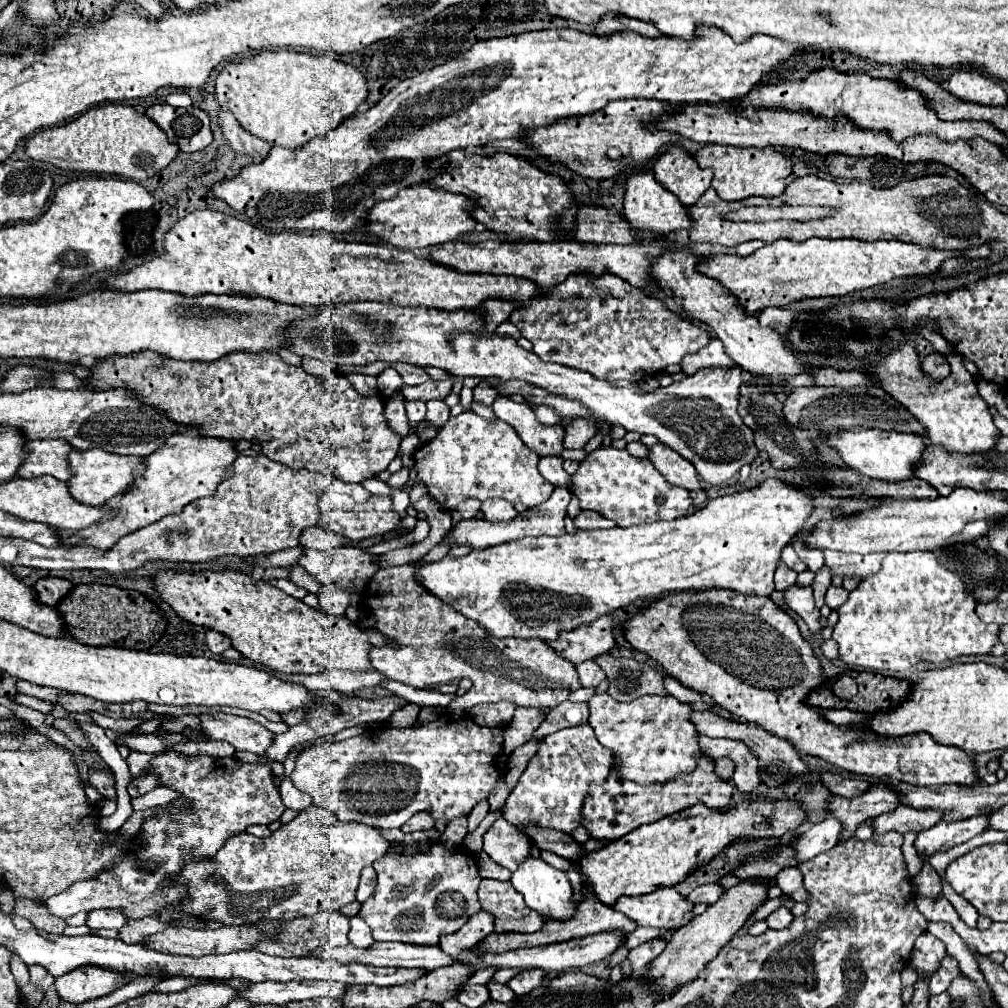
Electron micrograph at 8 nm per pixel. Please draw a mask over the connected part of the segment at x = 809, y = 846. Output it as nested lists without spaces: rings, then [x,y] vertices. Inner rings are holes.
[[[827,818],[809,828],[807,832],[799,834],[789,844],[789,848],[795,852],[795,858],[799,862],[805,862],[821,852],[831,850],[839,842],[839,832],[841,832],[841,822],[837,822],[837,818]]]

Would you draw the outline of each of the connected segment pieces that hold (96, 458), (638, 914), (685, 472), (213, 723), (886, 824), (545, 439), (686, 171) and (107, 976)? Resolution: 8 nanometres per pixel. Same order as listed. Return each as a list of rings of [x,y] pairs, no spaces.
[[[71,450],[69,464],[73,470],[73,478],[69,480],[69,490],[77,502],[85,502],[89,506],[101,506],[115,496],[121,496],[133,488],[137,474],[145,472],[145,462],[141,456],[121,456],[105,450]]]
[[[663,888],[643,896],[621,896],[613,910],[627,914],[639,926],[657,926],[657,928],[679,928],[687,924],[693,904],[689,904],[675,888]]]
[[[655,444],[649,448],[649,460],[667,478],[667,482],[687,488],[689,492],[701,490],[695,466],[689,460],[681,458],[675,450],[669,450],[665,444]]]
[[[201,714],[203,732],[211,740],[225,740],[235,750],[247,750],[255,754],[265,754],[273,744],[275,734],[249,718],[237,718],[233,714]]]
[[[899,806],[897,810],[889,812],[889,814],[881,814],[877,818],[871,818],[871,826],[875,834],[885,834],[891,830],[897,830],[901,834],[915,830],[927,830],[931,826],[935,826],[941,820],[941,810],[917,810],[911,806]]]
[[[499,396],[493,402],[493,412],[499,420],[511,424],[521,440],[535,450],[539,456],[561,456],[565,428],[557,426],[541,426],[527,404],[517,404],[507,396]]]
[[[673,146],[655,160],[655,180],[673,192],[683,206],[693,206],[711,186],[713,172],[701,170],[691,154]]]
[[[83,966],[57,978],[55,988],[61,1000],[85,1002],[85,1000],[107,996],[113,990],[121,988],[123,984],[131,982],[133,978],[137,978],[137,974],[115,972],[97,966]]]

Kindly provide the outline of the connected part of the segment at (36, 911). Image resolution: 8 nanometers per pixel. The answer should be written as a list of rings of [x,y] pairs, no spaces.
[[[25,898],[15,900],[13,912],[31,920],[37,930],[45,930],[45,932],[51,932],[51,934],[63,934],[63,930],[67,926],[65,920],[59,920],[59,918],[51,916],[43,904],[35,904],[35,902],[25,900]]]

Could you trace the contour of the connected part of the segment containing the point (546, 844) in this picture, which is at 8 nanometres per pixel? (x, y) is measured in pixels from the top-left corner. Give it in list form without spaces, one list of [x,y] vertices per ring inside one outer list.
[[[521,826],[519,830],[523,830],[525,834],[529,834],[531,840],[541,850],[549,850],[549,852],[555,852],[555,854],[559,854],[563,858],[577,860],[577,862],[585,856],[583,844],[577,842],[577,840],[573,840],[565,832],[551,830],[551,828],[537,828],[537,826]]]

